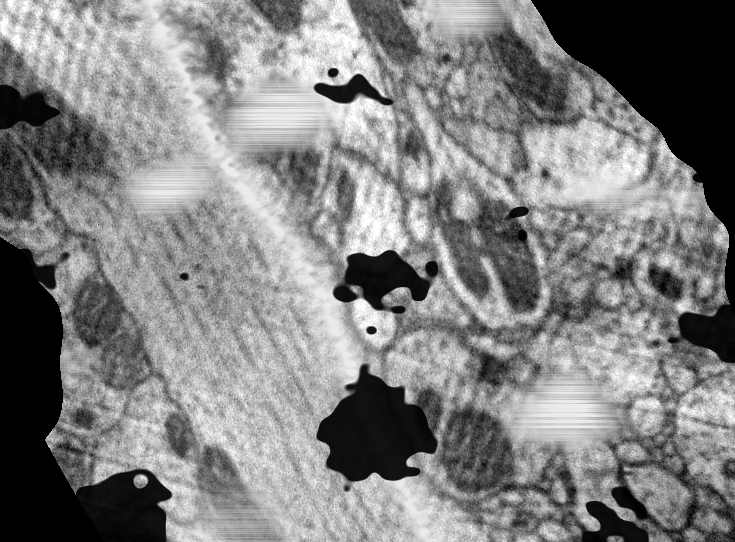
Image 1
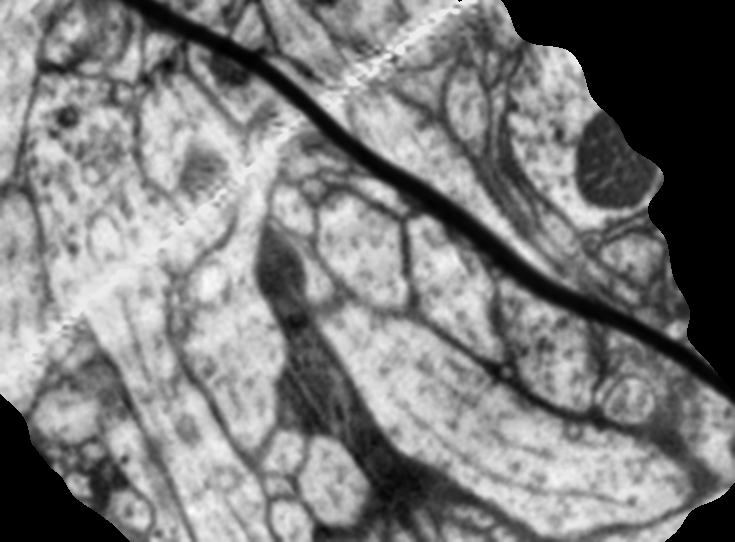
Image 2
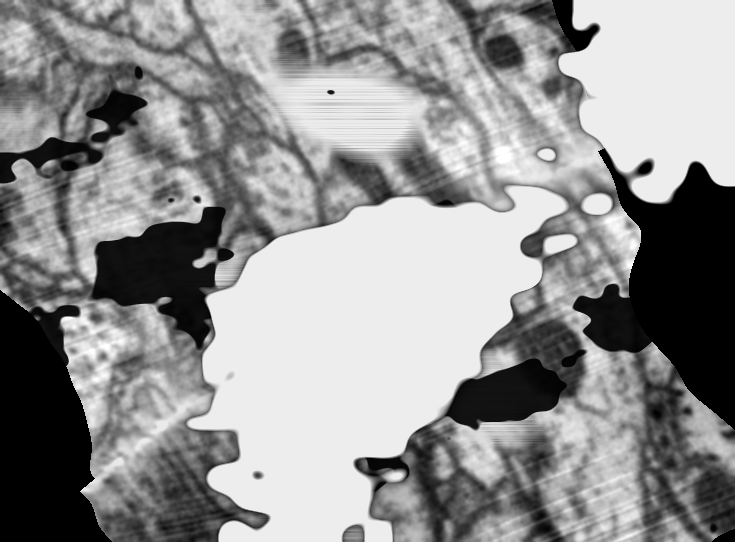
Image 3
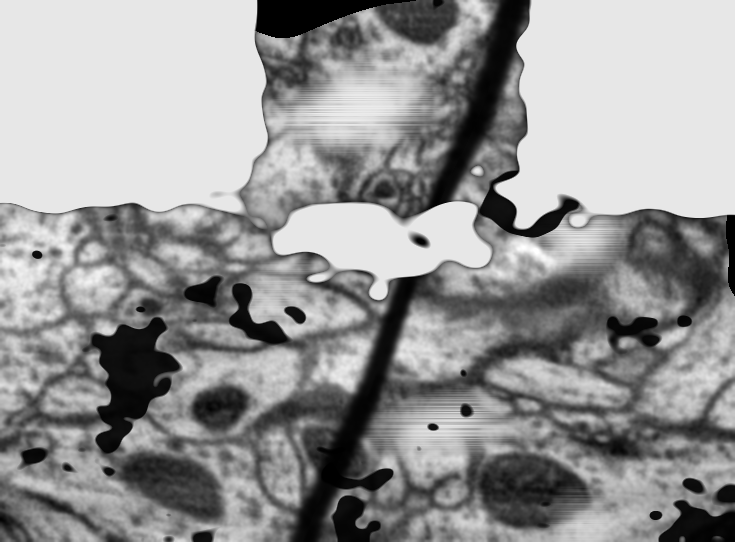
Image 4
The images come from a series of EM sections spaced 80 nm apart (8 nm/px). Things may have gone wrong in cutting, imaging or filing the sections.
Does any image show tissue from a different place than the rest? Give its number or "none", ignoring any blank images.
1

